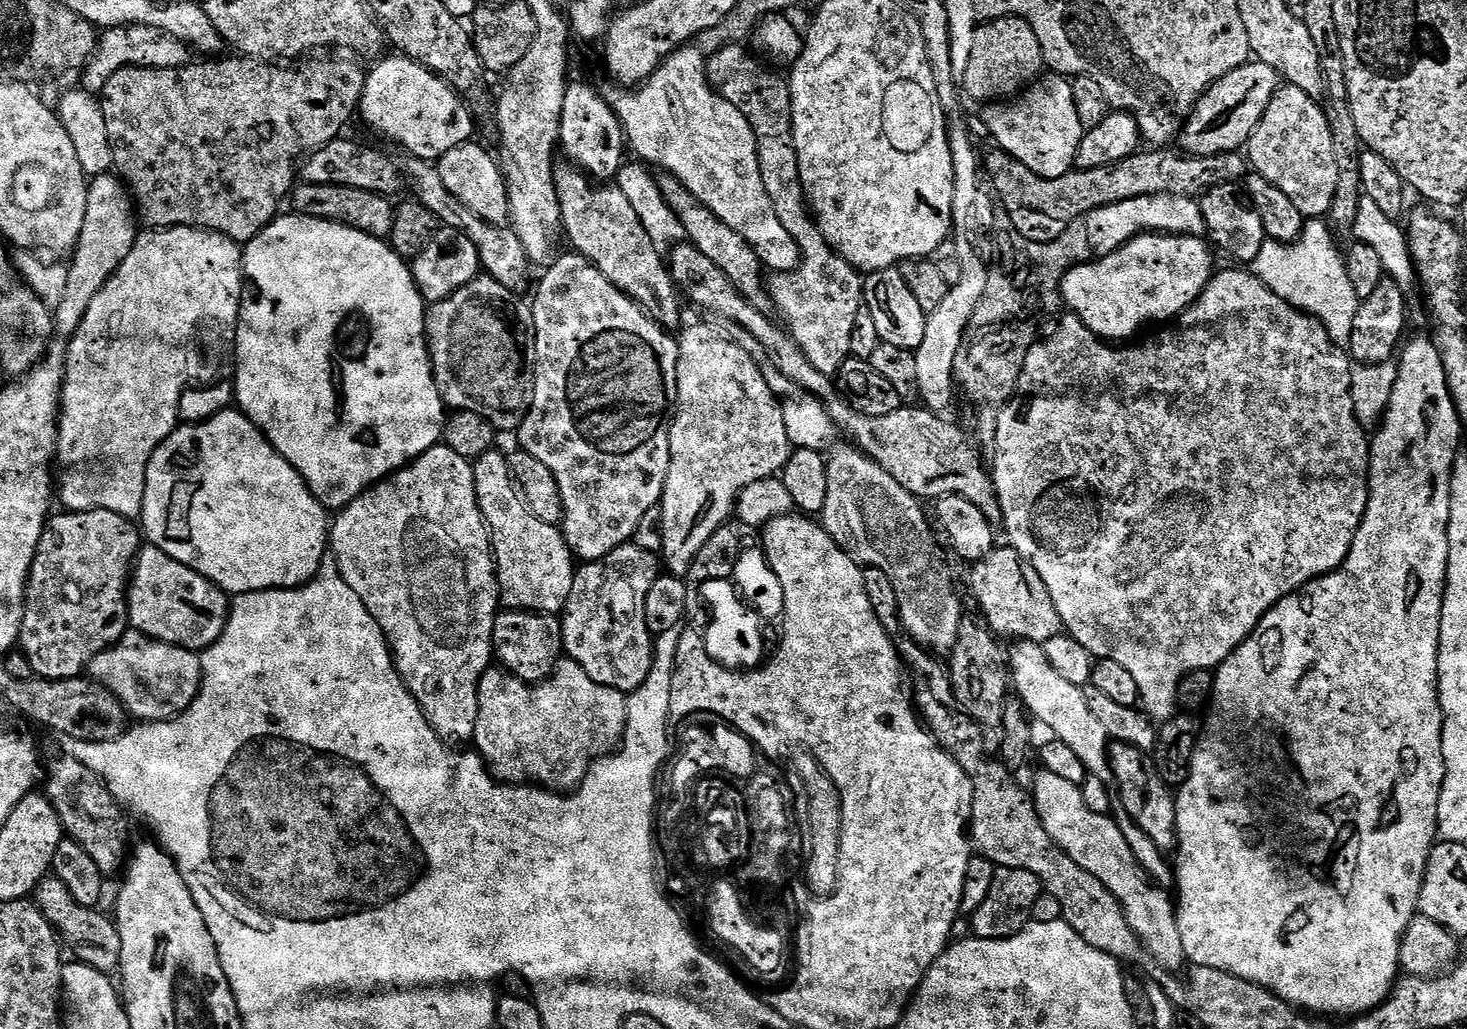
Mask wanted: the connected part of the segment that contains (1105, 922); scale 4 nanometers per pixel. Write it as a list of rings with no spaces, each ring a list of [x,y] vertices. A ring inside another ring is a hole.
[[[864,568],[863,573],[866,598],[870,598],[870,606],[874,606],[878,622],[882,622],[882,626],[888,629],[889,636],[895,638],[896,651],[907,661],[911,671],[913,668],[924,679],[924,684],[928,687],[928,693],[924,696],[928,705],[924,708],[925,713],[923,712],[927,727],[936,741],[943,744],[949,754],[959,760],[964,772],[972,780],[970,840],[975,851],[999,867],[1030,870],[1030,874],[1039,878],[1041,889],[1058,898],[1058,906],[1062,906],[1064,911],[1062,917],[1064,923],[1071,926],[1074,934],[1082,938],[1082,942],[1090,942],[1094,950],[1102,950],[1121,962],[1127,961],[1126,959],[1145,959],[1144,947],[1134,934],[1134,930],[1130,930],[1126,914],[1114,898],[1114,894],[1110,894],[1110,890],[1106,890],[1106,886],[1102,886],[1102,882],[1098,882],[1094,874],[1086,874],[1086,870],[1082,870],[1082,866],[1078,866],[1078,862],[1067,856],[1053,842],[1050,834],[1046,834],[1029,789],[1025,785],[1023,788],[999,759],[987,760],[984,757],[986,751],[984,734],[977,724],[973,724],[969,716],[956,709],[956,695],[952,689],[949,669],[945,665],[943,668],[935,660],[937,657],[917,644],[911,636],[901,634],[898,598],[894,594],[890,578],[886,578],[886,574],[877,568]]]

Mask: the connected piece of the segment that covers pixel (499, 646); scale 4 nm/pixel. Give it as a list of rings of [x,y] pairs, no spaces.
[[[504,610],[494,622],[492,646],[499,663],[519,680],[539,682],[550,676],[562,656],[562,624],[547,612]]]

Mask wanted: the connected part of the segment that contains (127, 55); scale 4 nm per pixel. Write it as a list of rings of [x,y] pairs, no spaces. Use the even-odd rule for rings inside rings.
[[[130,24],[127,28],[109,28],[99,37],[91,60],[82,69],[83,91],[93,94],[103,93],[106,82],[110,82],[110,78],[123,68],[183,68],[190,60],[188,52],[190,53],[189,45],[183,40],[169,36],[159,28],[148,28],[145,24]]]

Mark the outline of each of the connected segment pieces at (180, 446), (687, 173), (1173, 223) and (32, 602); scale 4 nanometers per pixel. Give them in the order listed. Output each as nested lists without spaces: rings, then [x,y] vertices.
[[[239,410],[219,412],[217,416],[211,416],[201,424],[185,423],[177,426],[154,450],[154,454],[148,463],[146,470],[146,494],[144,495],[144,510],[142,513],[142,532],[147,543],[151,547],[170,554],[182,566],[202,574],[212,584],[218,585],[226,594],[239,594],[241,592],[266,592],[269,588],[299,588],[313,580],[316,573],[320,571],[320,563],[326,558],[330,548],[330,518],[328,520],[326,510],[309,489],[308,483],[274,450],[274,446],[260,432],[254,422]]]
[[[696,46],[673,52],[639,87],[625,91],[628,93],[621,100],[611,101],[612,111],[624,127],[627,147],[633,148],[641,161],[665,168],[698,203],[726,222],[734,234],[746,238],[765,269],[791,272],[800,259],[800,247],[782,226],[774,202],[766,194],[754,130],[742,110],[726,102],[708,83],[705,53],[692,47]]]
[[[1154,194],[1142,198],[1130,198],[1126,202],[1111,204],[1105,208],[1095,208],[1090,215],[1083,217],[1086,238],[1090,238],[1093,257],[1108,256],[1111,252],[1127,244],[1134,236],[1159,230],[1164,234],[1200,236],[1205,231],[1200,205],[1191,196],[1174,194]]]
[[[92,508],[89,512],[74,512],[71,510],[63,513],[65,516],[53,515],[48,523],[44,525],[44,533],[42,534],[32,568],[28,571],[28,587],[24,590],[24,617],[20,623],[19,647],[24,647],[24,652],[28,655],[28,664],[33,668],[35,675],[42,680],[70,680],[79,677],[85,671],[86,665],[93,660],[98,654],[102,654],[107,648],[111,648],[113,644],[117,644],[129,631],[128,622],[128,603],[126,601],[126,587],[130,578],[130,567],[132,566],[136,553],[142,547],[142,532],[139,527],[136,528],[131,519],[126,516],[119,516],[110,510],[102,510],[101,508]]]

